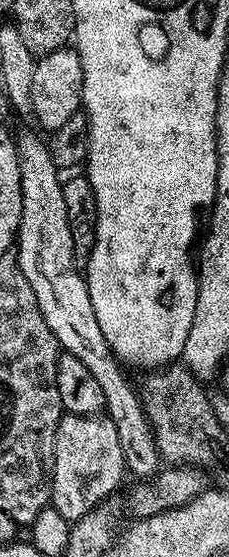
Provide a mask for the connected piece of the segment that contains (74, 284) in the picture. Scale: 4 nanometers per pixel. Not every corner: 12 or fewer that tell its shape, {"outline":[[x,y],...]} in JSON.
{"outline":[[17,134],[16,253],[58,345],[102,387],[126,471],[161,459],[75,268],[48,143]]}

